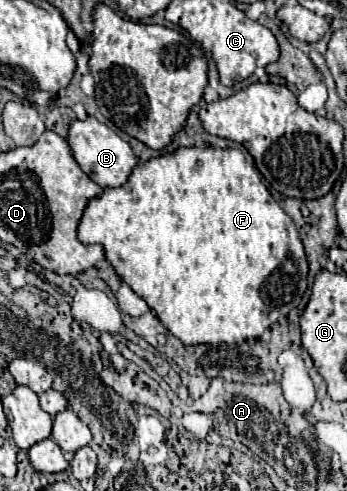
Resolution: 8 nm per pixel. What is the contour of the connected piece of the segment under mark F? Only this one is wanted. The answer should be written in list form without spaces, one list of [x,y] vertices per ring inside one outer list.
[[[178,147],[174,153],[164,153],[158,157],[152,157],[148,161],[136,163],[132,169],[128,181],[120,187],[106,187],[98,197],[90,199],[82,219],[78,223],[78,239],[82,243],[100,243],[104,247],[104,255],[110,261],[110,265],[116,269],[116,273],[126,279],[126,283],[132,287],[136,295],[140,295],[148,307],[158,315],[158,319],[168,327],[168,331],[178,337],[184,345],[200,345],[200,343],[242,343],[246,339],[258,339],[270,325],[274,325],[280,317],[286,317],[290,309],[298,307],[302,303],[302,297],[306,293],[306,277],[308,277],[308,263],[304,255],[302,241],[298,237],[294,221],[284,213],[284,209],[278,205],[278,201],[272,199],[266,185],[260,181],[260,175],[256,167],[252,167],[244,153],[234,147]]]

